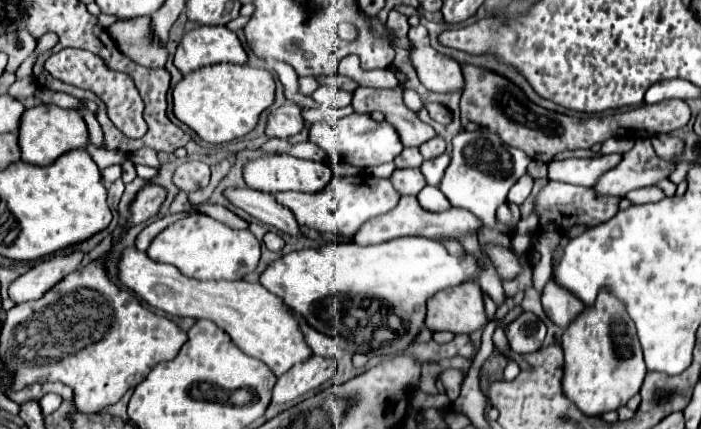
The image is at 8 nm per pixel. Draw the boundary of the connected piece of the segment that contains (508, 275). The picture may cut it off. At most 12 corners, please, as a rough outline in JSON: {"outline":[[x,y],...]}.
{"outline":[[483,245],[497,273],[513,279],[521,265],[511,249]]}

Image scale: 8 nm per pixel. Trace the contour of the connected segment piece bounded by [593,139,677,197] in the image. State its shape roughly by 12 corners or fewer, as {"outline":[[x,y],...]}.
{"outline":[[641,139],[593,187],[627,195],[667,179],[677,163]]}

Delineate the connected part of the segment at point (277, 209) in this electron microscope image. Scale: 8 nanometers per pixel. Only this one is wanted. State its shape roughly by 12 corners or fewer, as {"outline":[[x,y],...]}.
{"outline":[[227,187],[229,203],[289,235],[299,235],[293,213],[269,193]]}

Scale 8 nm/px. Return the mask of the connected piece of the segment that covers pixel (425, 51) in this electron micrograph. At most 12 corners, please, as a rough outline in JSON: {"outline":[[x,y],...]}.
{"outline":[[423,25],[409,27],[411,61],[437,93],[463,89],[461,67],[429,45]]}

